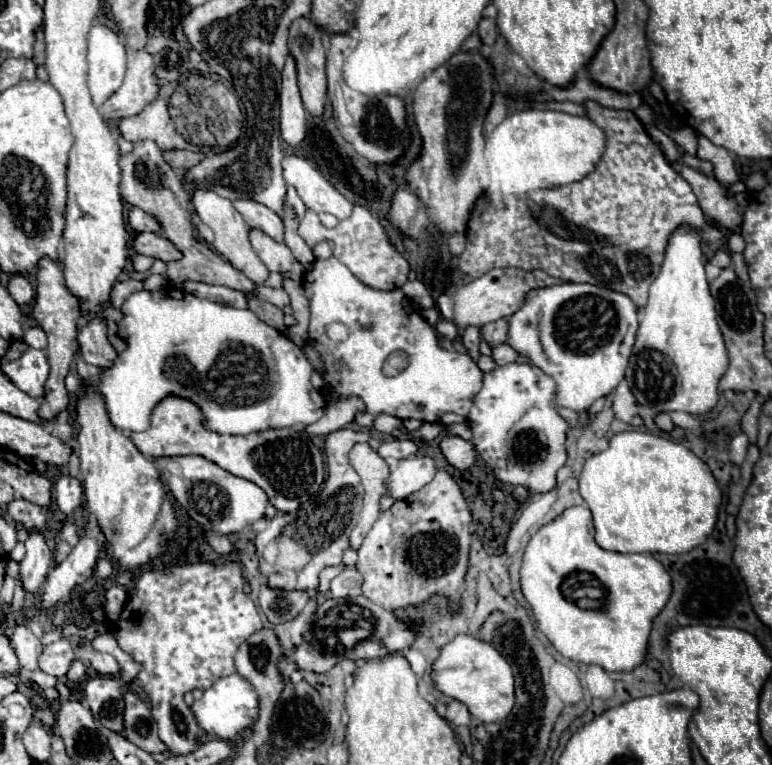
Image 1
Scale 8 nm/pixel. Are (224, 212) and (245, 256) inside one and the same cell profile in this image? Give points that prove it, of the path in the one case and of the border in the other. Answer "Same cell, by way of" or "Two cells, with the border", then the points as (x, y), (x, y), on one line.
Same cell, by way of (233, 234)

